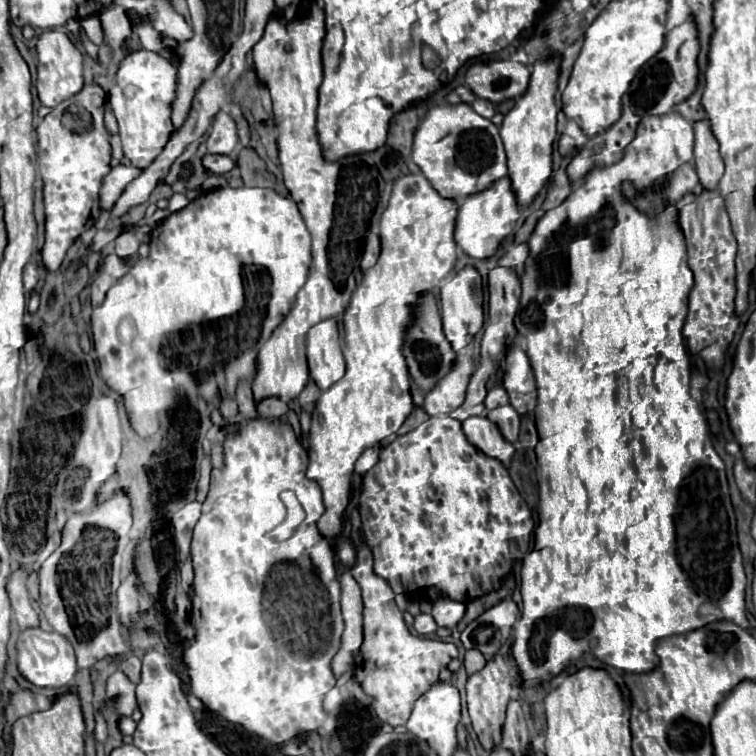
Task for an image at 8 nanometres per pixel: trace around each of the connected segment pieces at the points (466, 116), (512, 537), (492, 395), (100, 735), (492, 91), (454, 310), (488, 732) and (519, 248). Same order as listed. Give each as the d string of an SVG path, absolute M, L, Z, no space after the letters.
M436 105L432 107L414 135L414 163L430 185L446 199L468 197L486 191L494 181L506 175L506 153L498 127L480 117L470 105Z
M450 415L430 417L410 433L398 435L380 451L380 461L362 479L358 509L364 541L374 555L374 573L386 579L394 593L436 587L442 597L464 603L500 589L514 559L526 555L534 529L532 513L506 467L476 449L466 439L462 423Z
M494 387L492 391L488 391L486 401L484 401L486 409L494 409L494 407L500 407L500 405L506 405L506 403L508 403L508 393L502 387Z
M102 713L96 715L96 727L94 727L94 741L96 743L104 743L108 737L108 731L106 731L106 721L102 717Z
M516 61L474 63L466 73L466 83L480 99L502 103L526 93L530 85L530 71Z
M464 267L450 279L446 279L440 287L440 303L442 303L442 321L446 339L452 343L456 351L466 347L474 335L484 325L484 311L482 311L482 279L476 269Z
M494 655L484 669L476 671L474 675L468 677L466 683L466 701L468 701L468 711L470 711L470 719L472 719L472 727L478 735L480 745L486 751L492 751L494 747L500 745L502 739L502 725L504 725L504 717L506 717L506 705L512 697L512 681L510 681L510 671L506 661L500 655Z
M520 243L516 247L512 247L500 261L498 265L502 267L512 267L518 275L522 275L522 269L526 265L526 257L530 255L530 249L528 249L528 243Z

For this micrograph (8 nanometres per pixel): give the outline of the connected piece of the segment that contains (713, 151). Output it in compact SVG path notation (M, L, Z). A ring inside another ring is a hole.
M696 121L694 131L696 131L696 147L694 147L696 173L702 187L708 191L714 191L724 173L724 163L718 153L718 143L710 133L708 121Z

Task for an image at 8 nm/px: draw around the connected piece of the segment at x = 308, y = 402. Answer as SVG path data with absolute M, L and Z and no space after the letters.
M310 381L310 383L306 385L306 389L304 389L304 391L300 393L300 397L298 397L298 401L300 401L302 409L304 409L308 415L312 415L312 411L314 411L314 405L316 405L318 397L320 397L320 389L314 385L314 381Z

